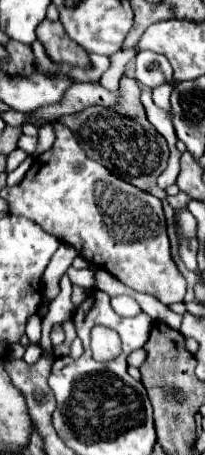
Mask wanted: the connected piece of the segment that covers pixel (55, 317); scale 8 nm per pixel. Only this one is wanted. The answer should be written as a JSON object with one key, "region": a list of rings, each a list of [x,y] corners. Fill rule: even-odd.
{"region":[[[67,274],[61,278],[60,288],[59,295],[50,303],[48,313],[42,319],[41,346],[43,346],[43,350],[47,350],[47,354],[53,350],[50,338],[52,327],[57,323],[71,319],[75,311],[71,302],[72,283]]]}

